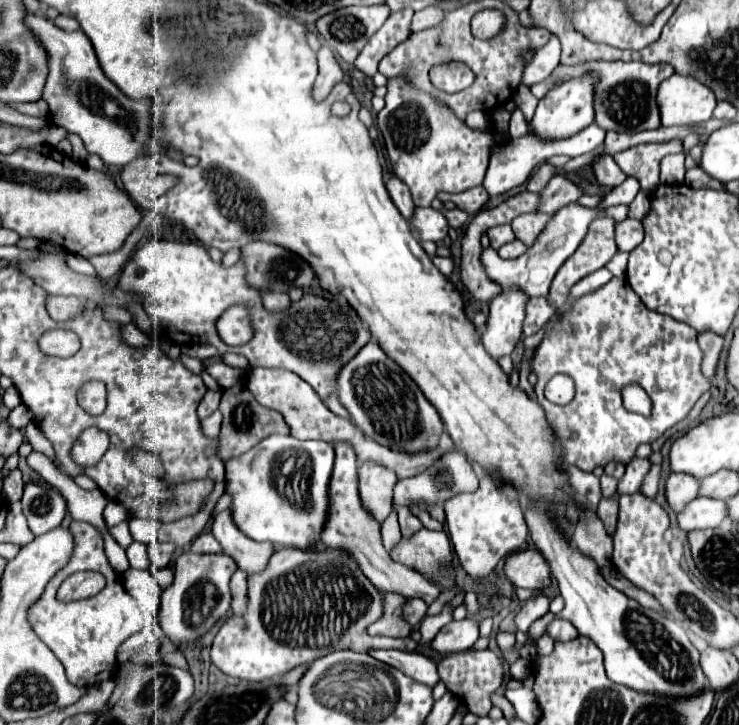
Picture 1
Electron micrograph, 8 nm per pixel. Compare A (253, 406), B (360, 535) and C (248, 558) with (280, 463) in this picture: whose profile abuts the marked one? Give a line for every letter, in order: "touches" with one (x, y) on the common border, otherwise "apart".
A: touches (256, 444)
B: touches (327, 492)
C: touches (246, 534)

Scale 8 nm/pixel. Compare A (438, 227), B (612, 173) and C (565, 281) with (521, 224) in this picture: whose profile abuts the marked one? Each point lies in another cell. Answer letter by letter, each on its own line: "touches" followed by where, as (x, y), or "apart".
A: apart
B: apart
C: apart

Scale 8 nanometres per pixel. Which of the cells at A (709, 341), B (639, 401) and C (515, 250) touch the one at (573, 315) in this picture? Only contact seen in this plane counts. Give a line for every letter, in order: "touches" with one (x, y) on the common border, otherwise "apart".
A: touches (701, 357)
B: touches (647, 396)
C: apart

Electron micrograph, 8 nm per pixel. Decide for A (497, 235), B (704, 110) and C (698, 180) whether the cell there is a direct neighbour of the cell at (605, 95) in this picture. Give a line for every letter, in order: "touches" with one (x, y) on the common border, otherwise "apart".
A: apart
B: touches (655, 97)
C: apart

